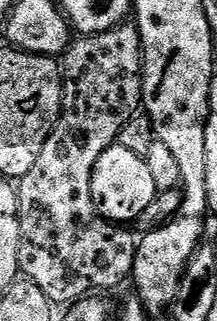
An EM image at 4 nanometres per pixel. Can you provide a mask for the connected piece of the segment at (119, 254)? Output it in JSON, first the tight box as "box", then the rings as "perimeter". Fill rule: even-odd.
{"box":[16,25,142,305],"perimeter":[[[121,25],[106,33],[77,38],[68,44],[68,50],[62,56],[62,74],[64,96],[56,127],[46,145],[42,145],[34,169],[19,180],[16,193],[20,219],[20,275],[38,285],[53,305],[71,305],[93,293],[108,293],[104,291],[131,276],[136,260],[137,236],[127,226],[110,223],[96,212],[90,181],[98,157],[102,157],[106,149],[117,146],[126,121],[142,107],[141,47],[137,28]]]}

